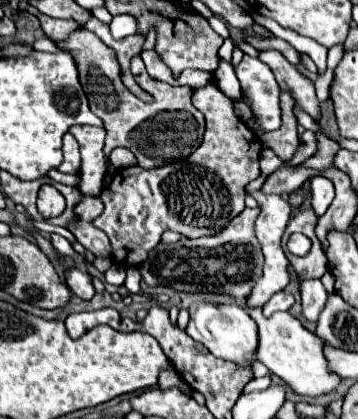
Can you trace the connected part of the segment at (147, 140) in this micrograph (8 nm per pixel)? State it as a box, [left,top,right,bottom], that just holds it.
[58,30,206,170]

